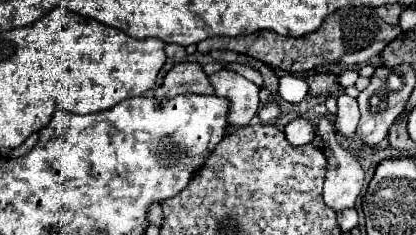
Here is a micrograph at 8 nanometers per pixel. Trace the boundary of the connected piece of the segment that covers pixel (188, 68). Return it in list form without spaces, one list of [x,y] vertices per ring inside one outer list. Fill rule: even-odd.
[[[175,64],[163,78],[163,84],[155,90],[157,100],[167,100],[177,94],[213,94],[213,86],[209,84],[209,76],[203,72],[201,64]]]

